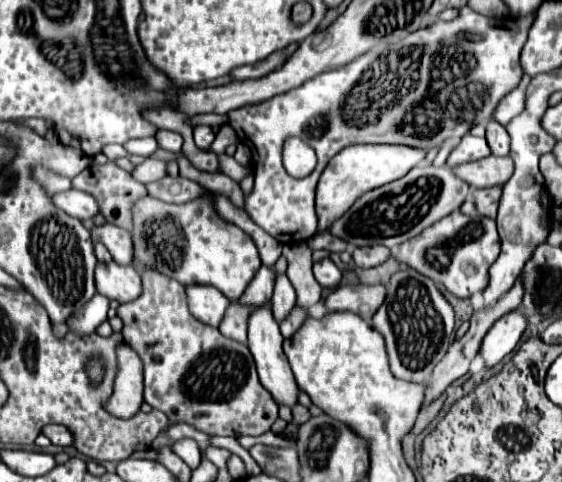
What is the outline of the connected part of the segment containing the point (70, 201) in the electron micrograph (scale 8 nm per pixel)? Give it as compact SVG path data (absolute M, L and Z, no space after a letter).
M69 189L65 193L57 193L53 195L53 203L63 209L67 215L77 217L77 219L93 219L95 215L101 213L95 197L91 197L89 193L77 191L77 189Z

